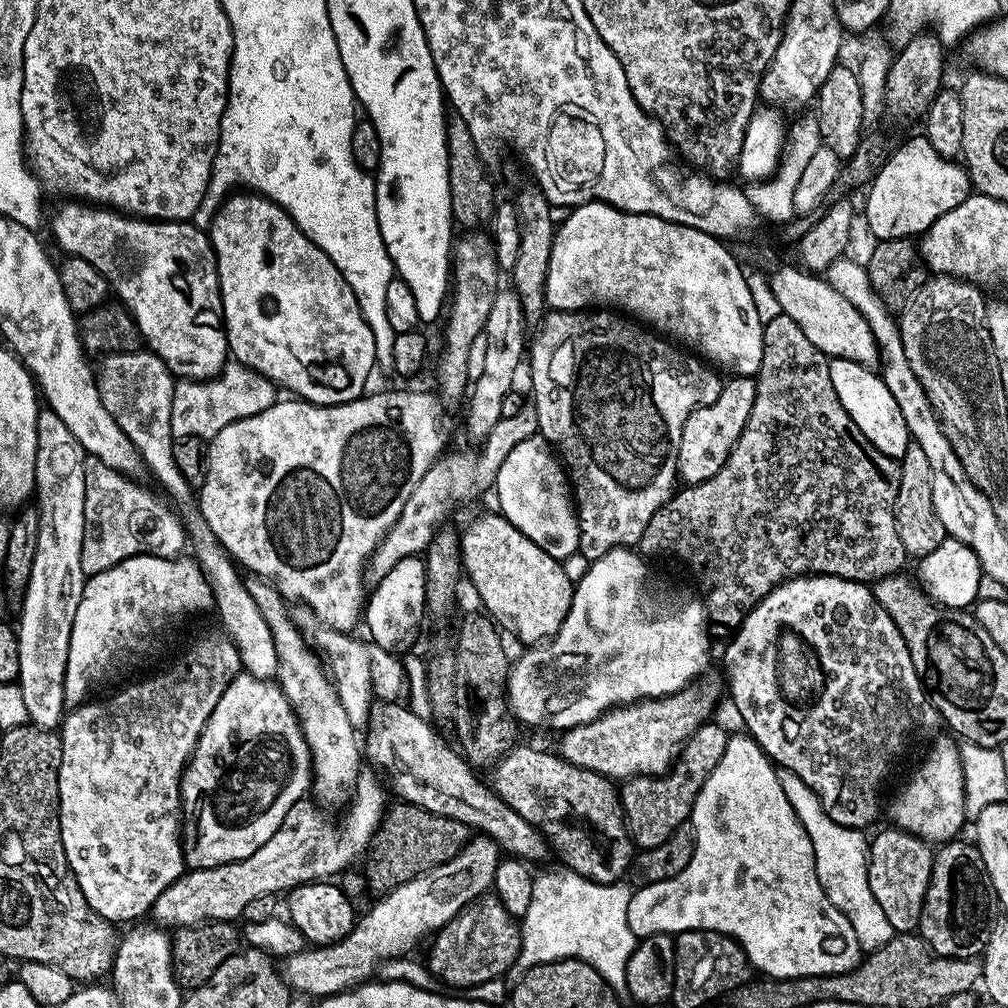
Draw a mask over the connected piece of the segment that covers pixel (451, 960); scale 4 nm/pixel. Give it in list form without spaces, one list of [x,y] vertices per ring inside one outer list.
[[[487,893],[481,896],[476,901],[473,901],[467,907],[465,907],[462,911],[459,912],[457,916],[455,916],[451,922],[449,922],[446,927],[440,929],[435,936],[433,937],[433,942],[430,952],[428,954],[428,968],[429,970],[442,982],[444,982],[448,986],[452,986],[454,990],[460,990],[456,988],[472,988],[474,986],[480,986],[486,982],[490,982],[502,974],[506,973],[509,969],[512,970],[513,966],[515,965],[517,955],[520,952],[521,948],[521,934],[520,934],[520,927],[519,923],[509,914],[504,906],[502,906],[500,899],[495,896],[495,893]]]

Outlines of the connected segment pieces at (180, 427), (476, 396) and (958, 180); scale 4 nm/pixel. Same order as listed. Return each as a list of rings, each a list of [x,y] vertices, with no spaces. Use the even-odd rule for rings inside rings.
[[[229,362],[211,380],[177,379],[172,385],[170,430],[175,438],[197,436],[211,441],[218,430],[226,430],[230,422],[250,418],[262,410],[270,410],[278,399],[277,385],[244,364]]]
[[[504,286],[497,291],[494,306],[490,306],[490,318],[486,318],[484,335],[487,339],[487,349],[483,363],[483,373],[478,379],[471,381],[470,395],[467,397],[468,413],[464,416],[464,428],[468,436],[477,442],[483,441],[498,426],[502,416],[502,398],[514,390],[512,384],[516,380],[516,371],[520,363],[526,360],[526,337],[524,324],[526,317],[520,296],[515,288]],[[505,287],[505,288],[504,288]],[[525,354],[525,356],[524,356]],[[472,396],[472,397],[471,397]]]
[[[917,134],[913,140],[903,144],[904,141],[872,177],[866,192],[868,201],[864,204],[864,212],[862,208],[862,220],[868,223],[868,228],[876,235],[877,241],[919,237],[928,231],[936,219],[957,208],[972,192],[967,169],[962,166],[957,168],[955,161],[940,156],[938,150],[934,150],[934,146],[930,146],[930,142],[923,135]]]

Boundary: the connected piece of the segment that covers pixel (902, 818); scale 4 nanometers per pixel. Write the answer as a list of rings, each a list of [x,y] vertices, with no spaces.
[[[937,735],[931,741],[933,744],[928,757],[917,766],[916,773],[909,778],[908,785],[897,794],[892,804],[891,823],[901,832],[908,832],[911,836],[919,836],[921,840],[929,842],[947,842],[966,824],[960,749],[951,735],[943,735]]]

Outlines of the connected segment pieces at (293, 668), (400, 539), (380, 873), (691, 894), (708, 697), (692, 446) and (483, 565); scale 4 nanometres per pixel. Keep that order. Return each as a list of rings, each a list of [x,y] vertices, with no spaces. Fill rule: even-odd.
[[[255,574],[245,579],[244,585],[250,598],[254,598],[258,610],[262,610],[274,634],[274,646],[280,663],[278,683],[294,710],[312,755],[312,784],[314,792],[316,788],[317,796],[315,799],[325,800],[328,804],[336,804],[344,799],[347,801],[362,771],[362,748],[358,740],[356,744],[357,729],[353,728],[350,718],[346,718],[346,710],[342,710],[342,702],[321,657],[313,651],[310,644],[308,649],[307,642],[300,637],[301,629],[284,613],[285,597],[269,581]]]
[[[450,452],[443,458],[435,460],[430,470],[422,474],[422,482],[418,482],[418,486],[414,486],[414,494],[406,498],[406,506],[402,506],[402,514],[398,514],[394,526],[390,526],[388,533],[380,539],[380,545],[372,552],[366,564],[366,580],[369,585],[375,586],[378,582],[382,582],[382,578],[390,574],[390,569],[397,562],[402,562],[402,558],[420,556],[427,552],[433,537],[445,523],[444,515],[448,512],[448,503],[456,504],[459,500],[466,499],[475,490],[475,454]]]
[[[394,804],[381,817],[366,849],[368,861],[362,876],[367,887],[369,884],[376,894],[387,894],[402,882],[410,882],[415,876],[444,864],[457,856],[470,839],[470,829],[454,818],[430,814],[430,810],[422,810],[413,804]]]
[[[747,734],[729,735],[726,742],[726,752],[722,754],[718,766],[714,766],[710,778],[706,778],[706,782],[694,802],[690,817],[690,831],[693,838],[692,857],[690,862],[686,862],[684,869],[666,882],[646,884],[633,891],[628,903],[628,921],[630,922],[630,930],[635,936],[643,938],[653,936],[655,932],[679,934],[699,928],[704,928],[707,932],[721,932],[740,943],[749,965],[755,971],[756,968],[760,971],[757,973],[773,980],[785,980],[799,976],[833,976],[839,972],[848,972],[860,963],[862,949],[858,946],[858,938],[854,938],[854,928],[850,926],[846,914],[842,914],[842,910],[838,910],[838,906],[834,906],[834,902],[830,902],[830,898],[822,890],[822,886],[818,882],[816,859],[808,835],[802,826],[802,822],[798,822],[798,818],[794,814],[794,806],[790,806],[790,802],[778,782],[776,768],[772,761],[768,759],[768,755],[760,749],[759,744],[751,736]]]
[[[699,684],[659,700],[619,705],[589,724],[567,729],[561,735],[564,737],[558,747],[559,755],[574,766],[594,770],[613,782],[623,782],[633,776],[663,775],[672,767],[684,741],[713,715],[718,703],[715,686]]]
[[[738,375],[728,379],[723,381],[718,398],[714,398],[714,402],[703,404],[701,408],[695,408],[682,426],[682,442],[678,442],[676,455],[676,471],[685,485],[701,484],[718,474],[742,434],[746,418],[750,418],[750,410],[754,410],[755,379]]]
[[[502,514],[480,516],[460,536],[460,559],[466,576],[472,579],[480,600],[484,603],[483,611],[497,625],[509,628],[524,646],[535,646],[552,635],[562,626],[572,601],[573,577],[568,577],[565,565],[550,558],[546,550],[539,548],[526,534],[522,534]]]

